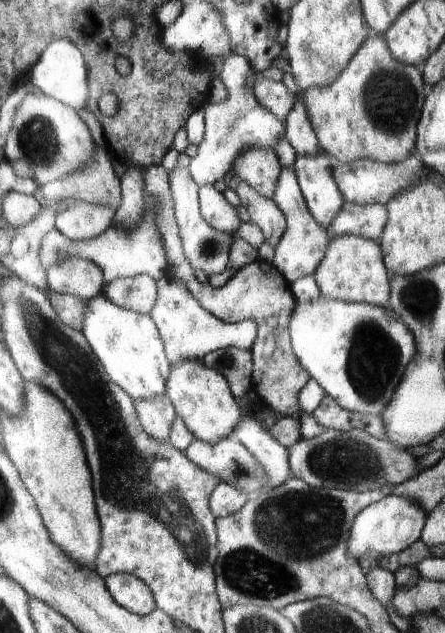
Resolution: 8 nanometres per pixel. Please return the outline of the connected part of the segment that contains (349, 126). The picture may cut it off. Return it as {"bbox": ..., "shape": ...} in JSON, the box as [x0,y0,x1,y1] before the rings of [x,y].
{"bbox":[299,35,427,164],"shape":[[[376,35],[362,45],[347,69],[333,84],[315,86],[299,94],[306,105],[321,151],[330,153],[342,164],[363,159],[394,164],[409,159],[411,149],[417,147],[418,121],[423,115],[427,91],[422,73],[415,66],[396,59],[383,35]]]}

